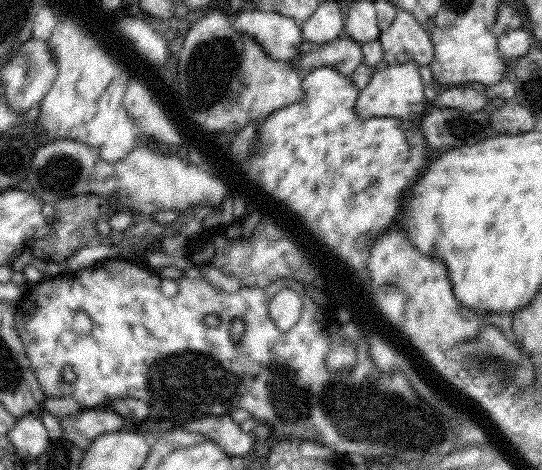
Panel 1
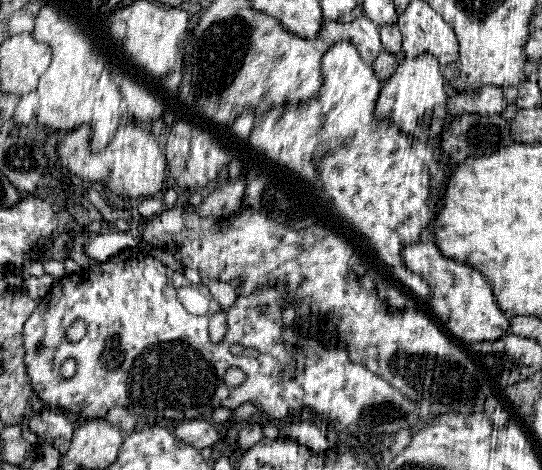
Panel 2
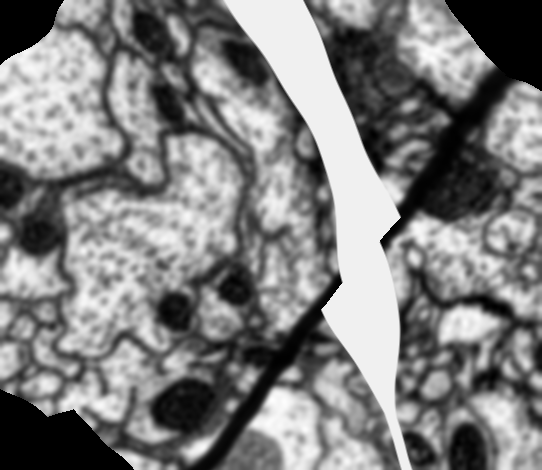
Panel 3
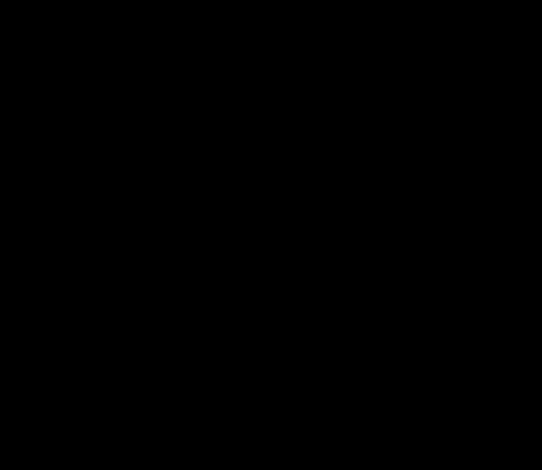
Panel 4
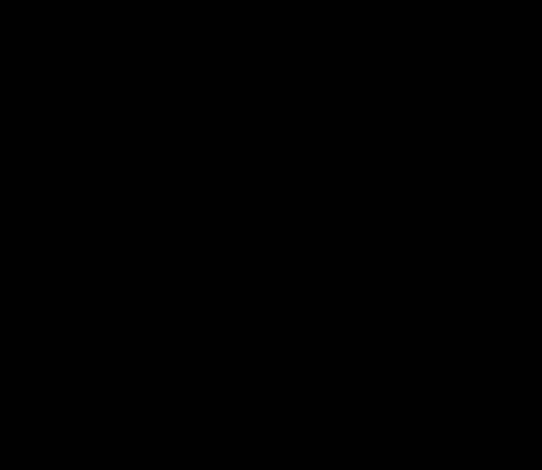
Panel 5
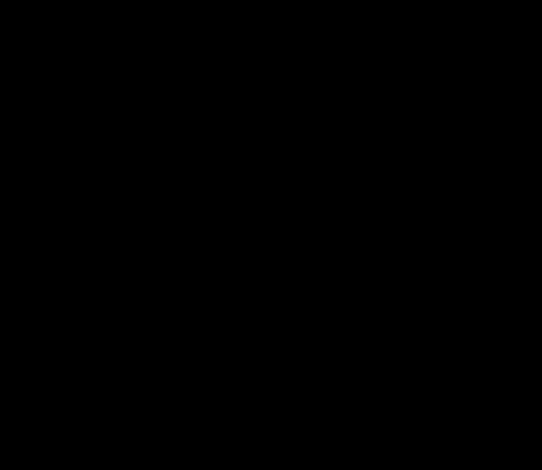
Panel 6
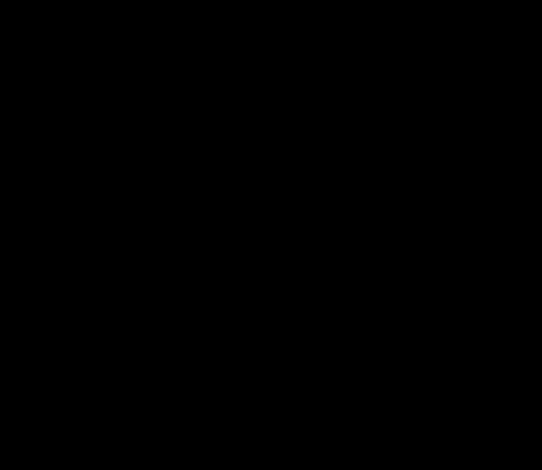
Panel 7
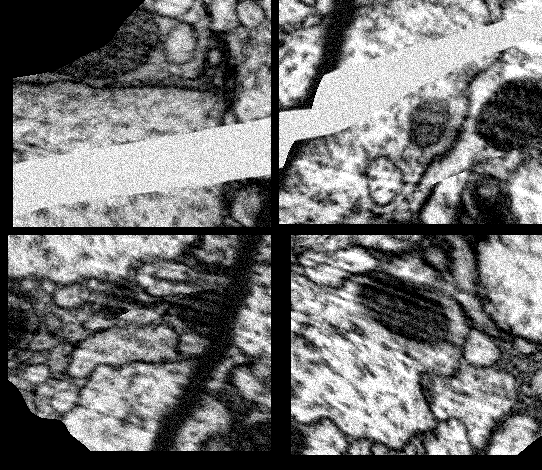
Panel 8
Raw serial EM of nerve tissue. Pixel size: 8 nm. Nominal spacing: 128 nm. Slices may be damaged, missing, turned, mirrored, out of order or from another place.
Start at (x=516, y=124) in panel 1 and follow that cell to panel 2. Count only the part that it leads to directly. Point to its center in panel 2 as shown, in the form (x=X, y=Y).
(x=532, y=125)

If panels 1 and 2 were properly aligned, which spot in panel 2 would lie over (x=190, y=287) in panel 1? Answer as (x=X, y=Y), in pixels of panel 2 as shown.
(x=183, y=282)

